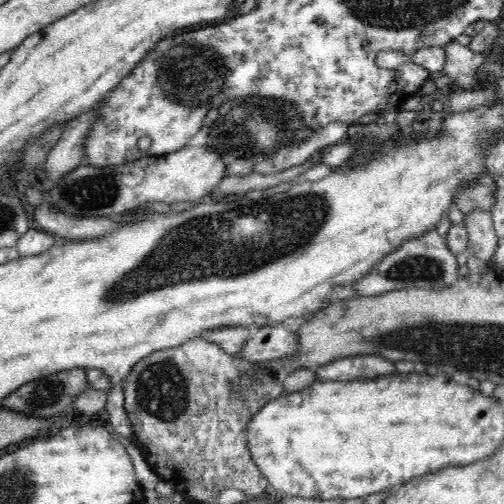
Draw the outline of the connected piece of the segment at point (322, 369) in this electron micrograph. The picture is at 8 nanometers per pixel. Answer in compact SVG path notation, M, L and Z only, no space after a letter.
M356 355L333 360L314 369L317 380L353 381L398 373L394 361L376 355Z

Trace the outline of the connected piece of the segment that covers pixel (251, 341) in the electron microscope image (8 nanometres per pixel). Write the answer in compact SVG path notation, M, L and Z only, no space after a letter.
M281 324L262 325L245 340L241 359L258 364L261 361L281 359L293 355L298 348L297 334Z

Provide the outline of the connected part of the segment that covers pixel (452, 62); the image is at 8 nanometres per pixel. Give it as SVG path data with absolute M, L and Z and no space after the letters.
M456 40L444 46L446 51L446 62L442 73L452 79L452 83L457 84L463 90L472 90L479 88L480 79L476 77L481 75L478 68L485 62L488 62L488 52L477 53L472 51L468 45L462 46Z

